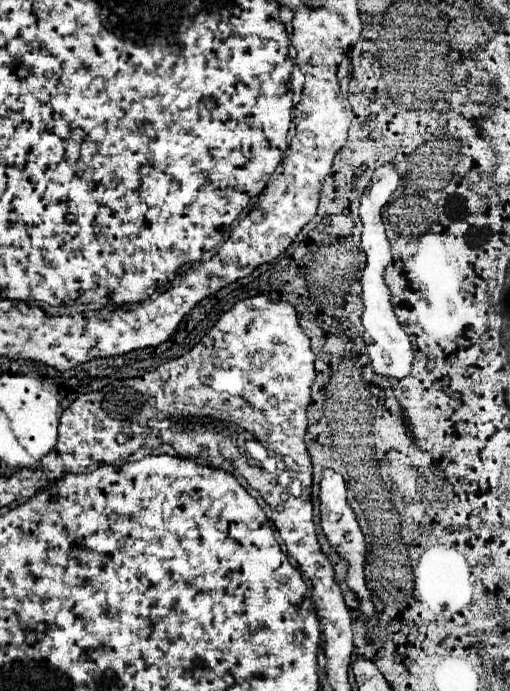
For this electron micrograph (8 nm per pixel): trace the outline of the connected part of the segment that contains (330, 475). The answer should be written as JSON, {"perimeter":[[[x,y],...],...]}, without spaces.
{"perimeter":[[[324,470],[322,482],[320,482],[320,512],[322,512],[322,530],[324,536],[328,538],[328,542],[332,544],[332,548],[344,558],[348,560],[350,568],[348,568],[348,576],[346,576],[346,584],[356,592],[360,604],[362,604],[362,612],[366,614],[366,624],[372,628],[376,626],[376,612],[372,608],[372,600],[370,600],[370,592],[366,588],[364,582],[364,556],[366,556],[366,546],[364,546],[364,534],[356,522],[356,516],[346,500],[346,484],[344,478],[340,474],[336,474],[334,470]]]}

